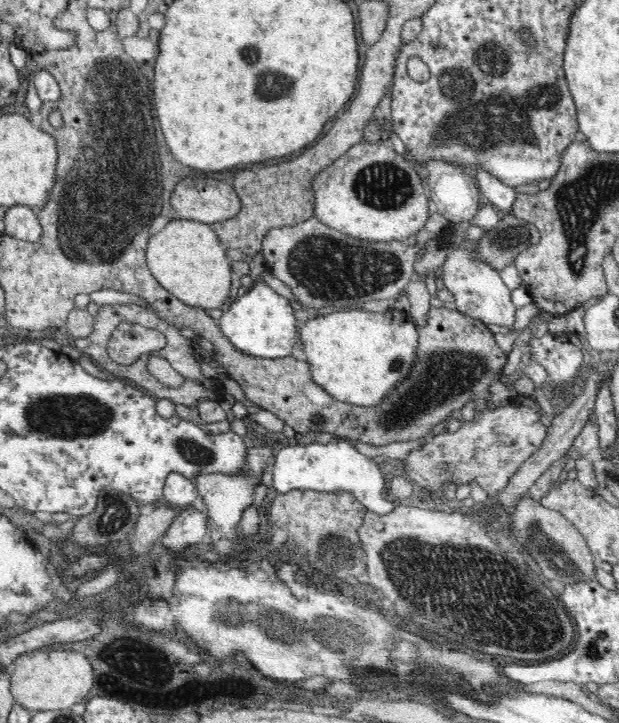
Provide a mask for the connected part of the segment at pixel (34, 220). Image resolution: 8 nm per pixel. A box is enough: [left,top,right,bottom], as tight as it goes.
[6,206,42,242]

